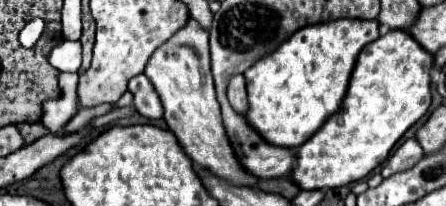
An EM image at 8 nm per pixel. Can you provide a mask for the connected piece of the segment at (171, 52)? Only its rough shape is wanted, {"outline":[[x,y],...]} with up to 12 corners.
{"outline":[[189,18],[145,68],[163,118],[197,166],[257,184],[231,152],[209,68]]}

